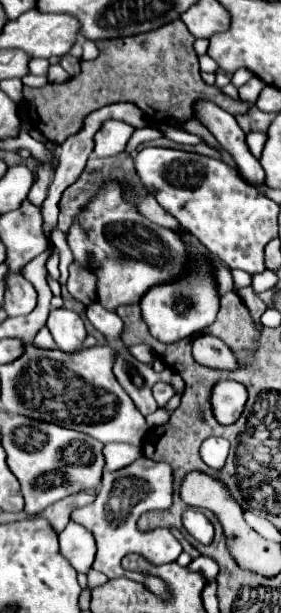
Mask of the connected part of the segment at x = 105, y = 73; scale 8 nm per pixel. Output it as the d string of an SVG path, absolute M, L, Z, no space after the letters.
M175 19L173 23L167 23L165 27L159 27L157 31L149 31L149 33L139 33L133 37L125 37L125 39L105 39L97 43L99 49L99 57L93 61L83 61L81 63L81 73L61 85L55 83L47 83L41 89L33 89L33 87L23 87L23 97L25 101L31 105L31 119L33 125L49 139L63 143L69 135L77 133L83 127L83 121L89 113L111 105L111 103L119 103L119 101L127 101L137 105L151 121L161 121L161 115L165 119L175 117L177 121L185 121L193 115L193 103L197 99L209 99L213 103L217 103L219 107L223 107L225 111L229 111L231 115L239 115L239 113L247 113L247 109L251 107L245 101L233 101L231 97L223 95L217 87L209 87L207 83L203 83L201 75L199 75L199 63L197 63L197 53L193 49L193 41L195 37L189 33L189 29L185 27L183 21Z

